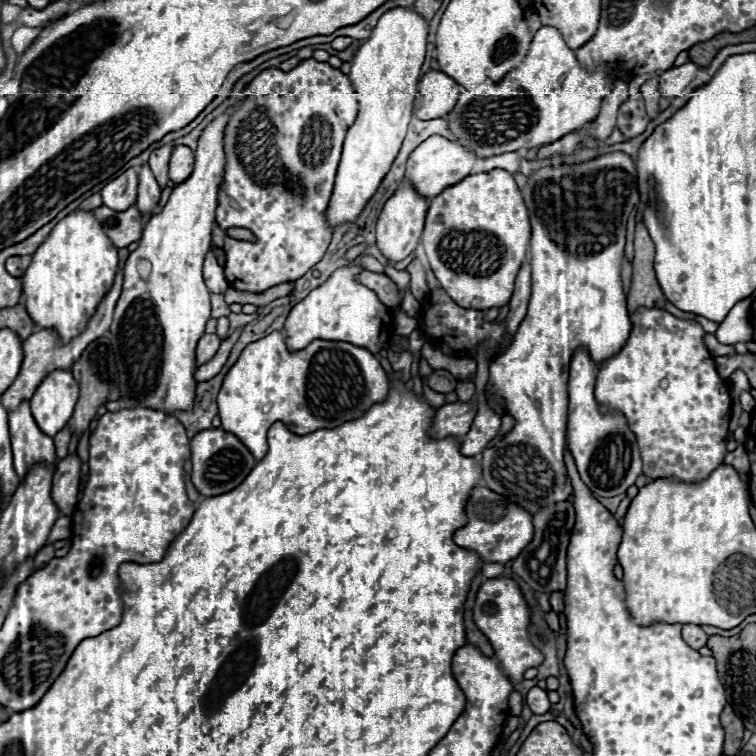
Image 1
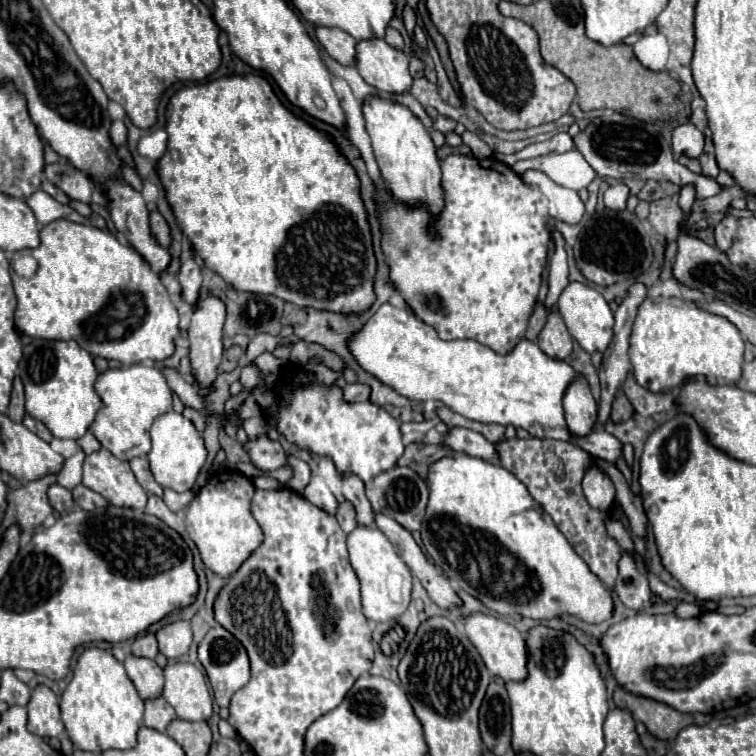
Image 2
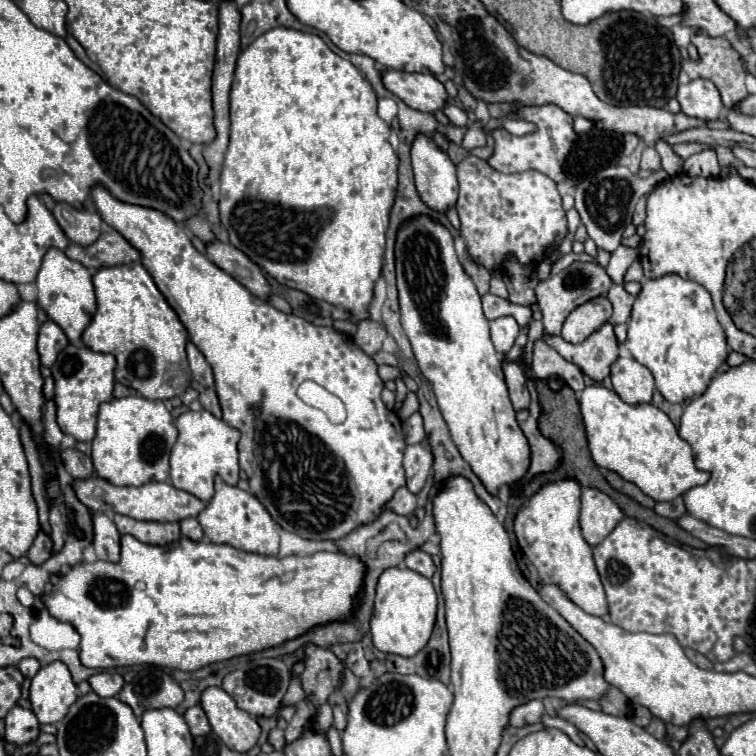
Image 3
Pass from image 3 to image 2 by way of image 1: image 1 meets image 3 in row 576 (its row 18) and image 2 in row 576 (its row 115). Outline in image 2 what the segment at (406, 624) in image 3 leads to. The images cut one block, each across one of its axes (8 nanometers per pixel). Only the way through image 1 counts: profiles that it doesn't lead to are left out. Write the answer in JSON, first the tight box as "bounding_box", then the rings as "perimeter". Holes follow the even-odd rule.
{"bounding_box":[348,526,412,622],"perimeter":[[[356,526],[348,534],[348,552],[352,568],[362,586],[362,612],[368,620],[390,622],[402,616],[410,604],[412,574],[398,556],[392,542],[376,526]]]}

